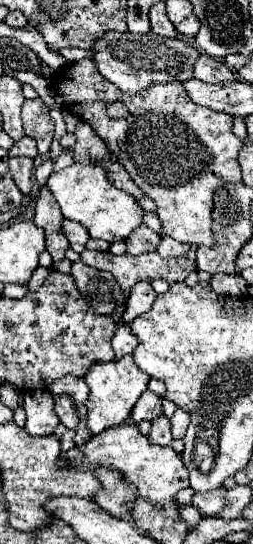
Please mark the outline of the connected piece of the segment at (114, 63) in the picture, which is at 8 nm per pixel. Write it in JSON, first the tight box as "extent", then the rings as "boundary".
{"extent":[89,31,201,93],"boundary":[[[109,31],[101,39],[95,41],[95,45],[89,49],[91,59],[95,67],[101,71],[101,75],[115,83],[123,93],[135,93],[139,89],[145,89],[151,83],[167,83],[167,81],[185,81],[191,79],[191,65],[195,63],[195,57],[201,53],[187,41],[181,41],[177,37],[159,37],[157,33],[145,33],[145,35],[133,35],[129,31]]]}

